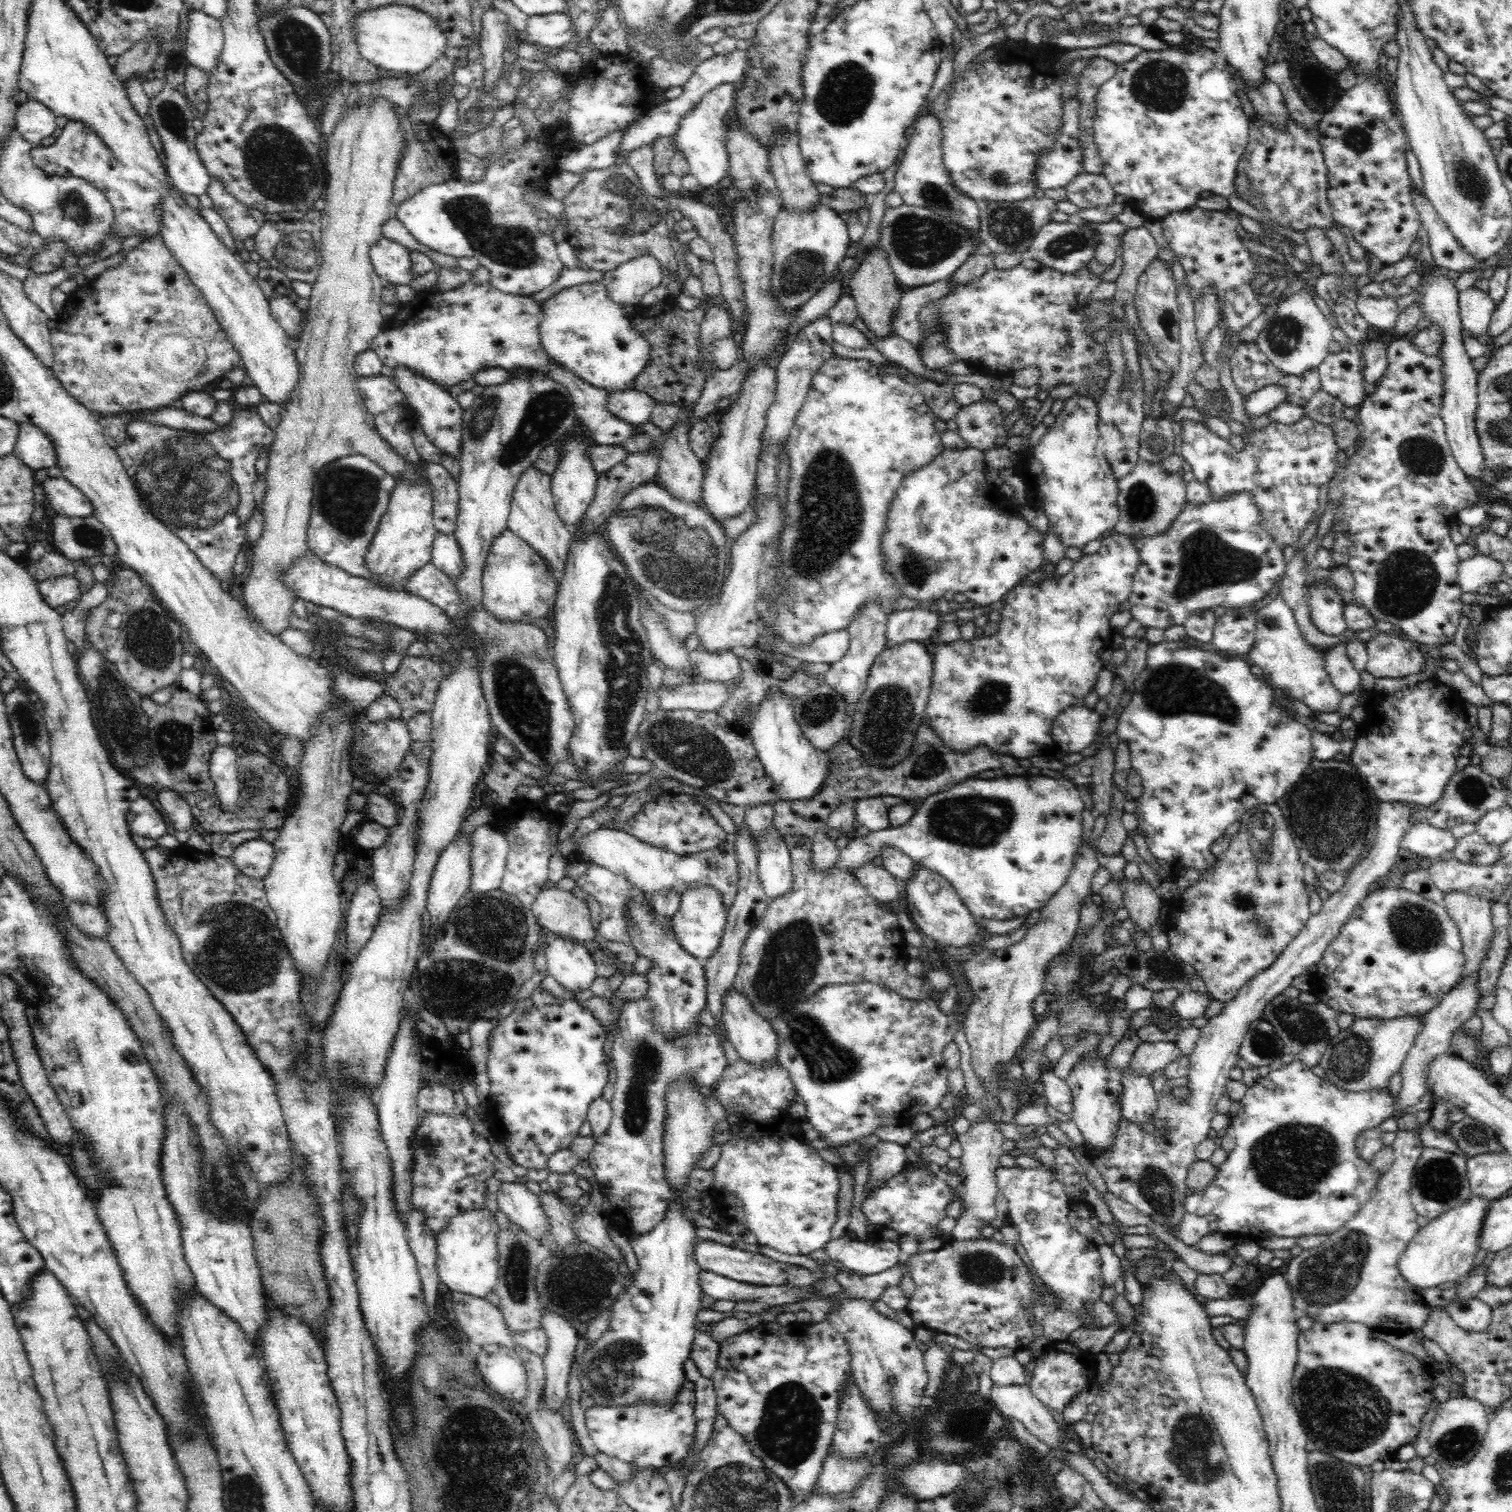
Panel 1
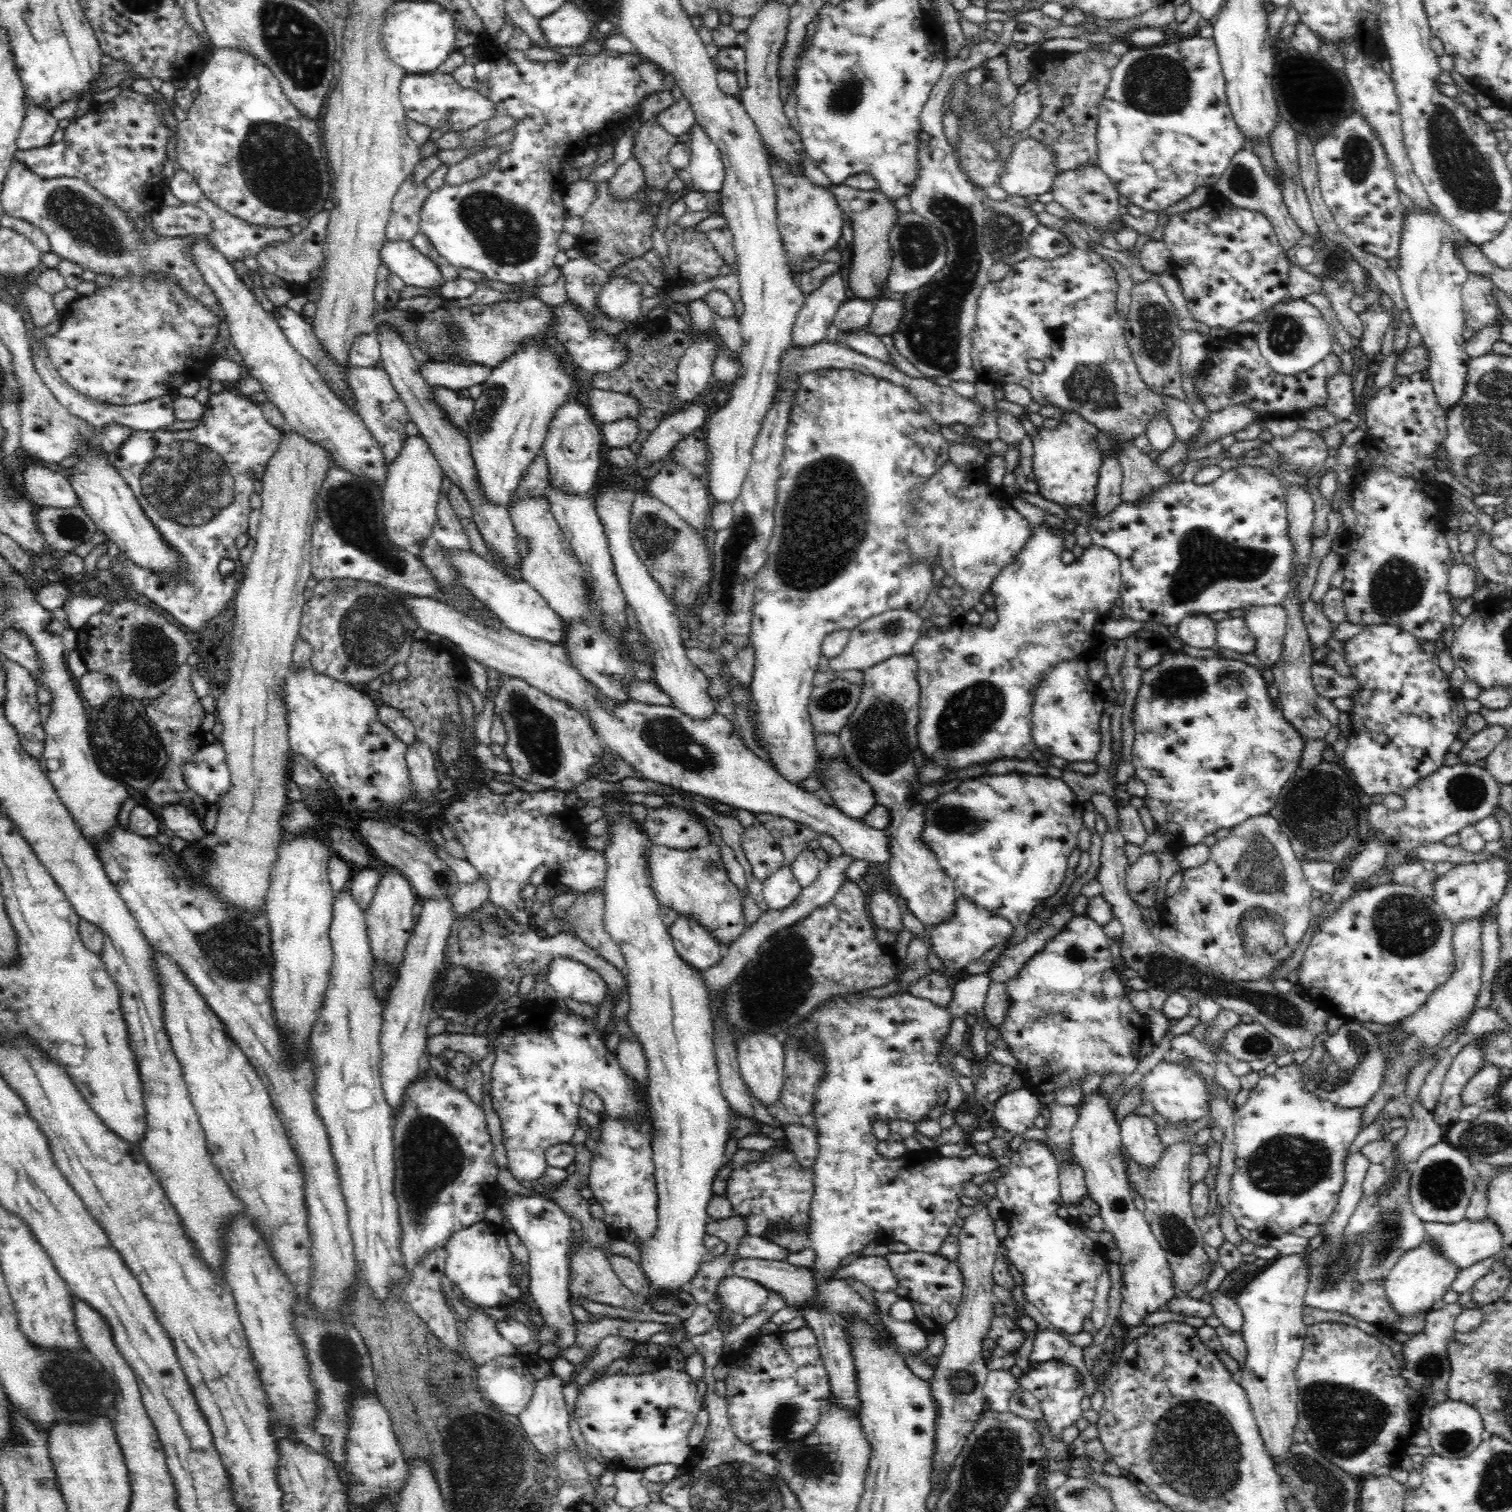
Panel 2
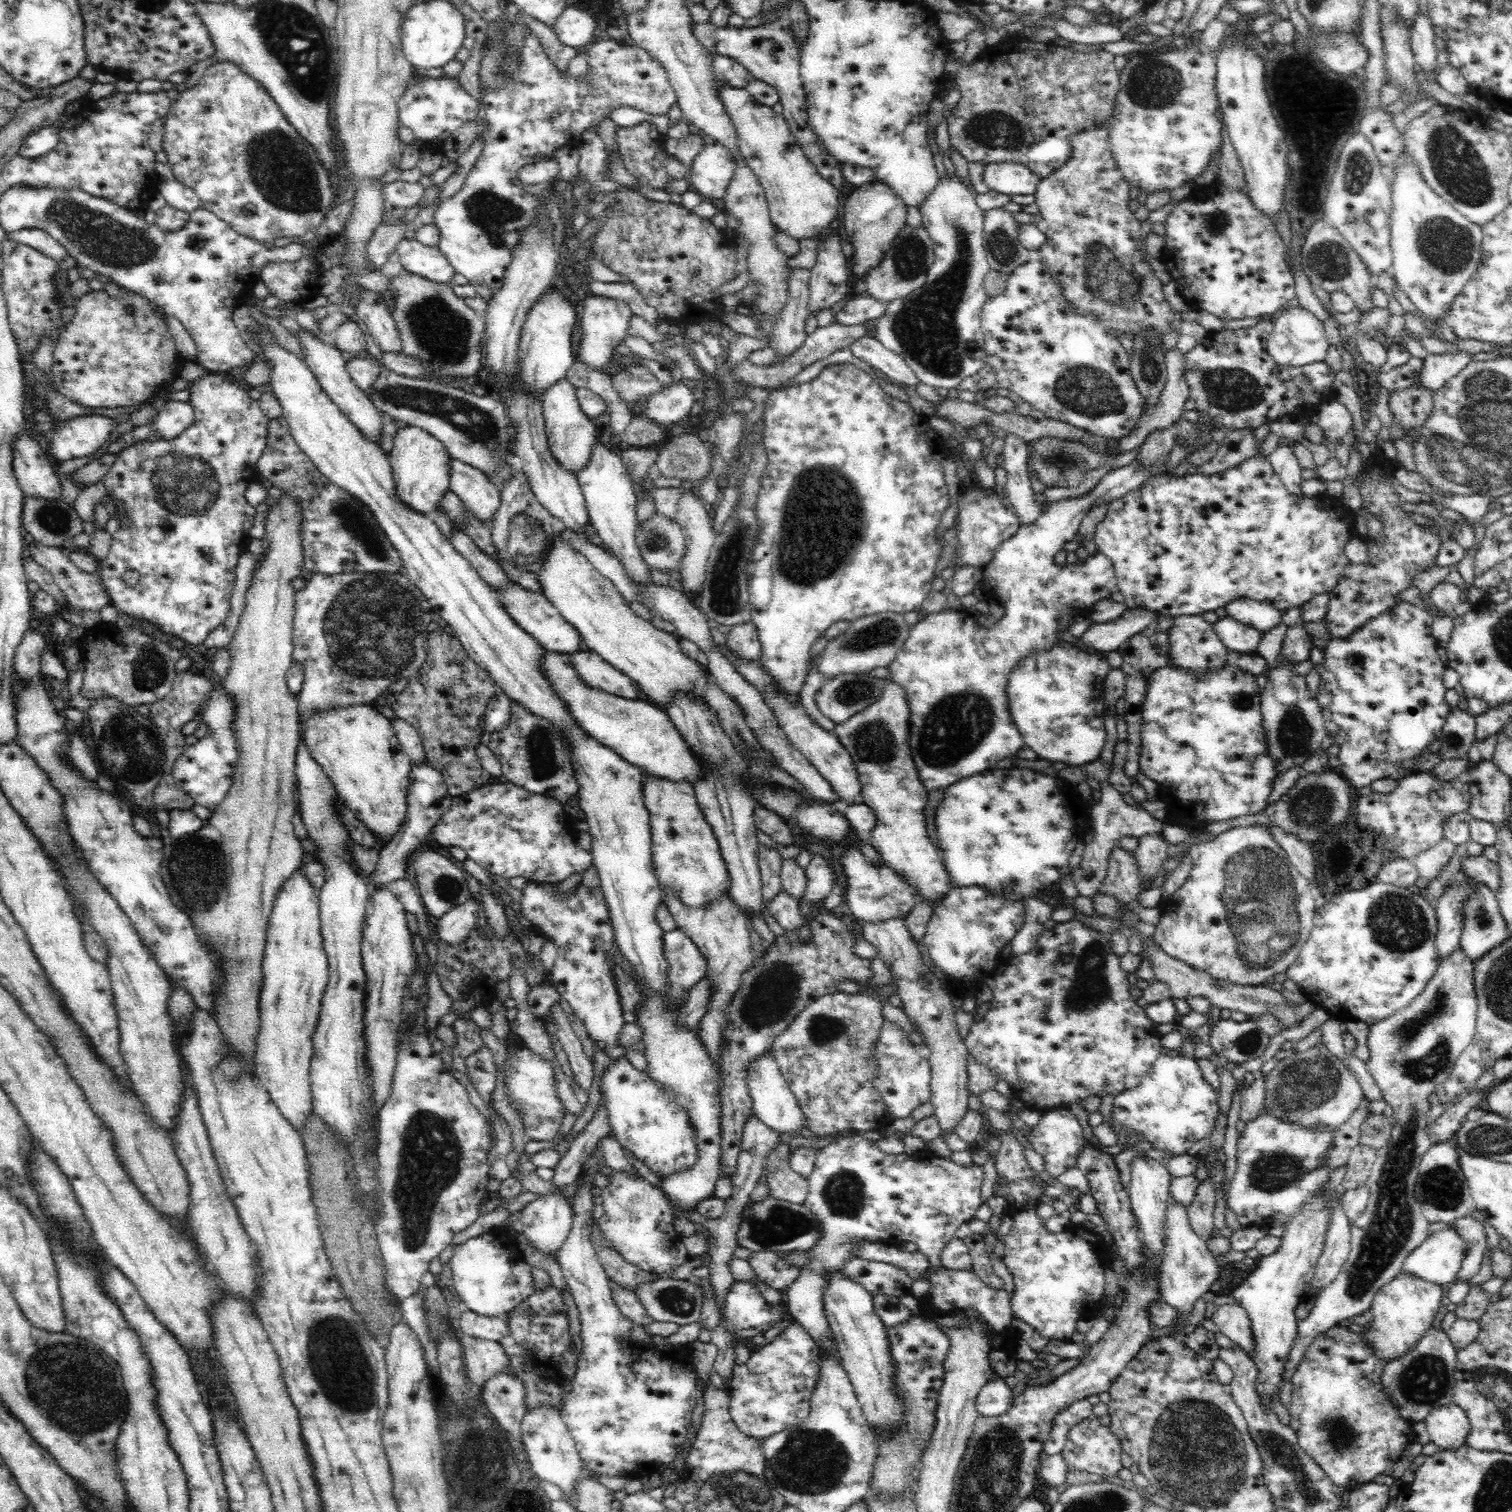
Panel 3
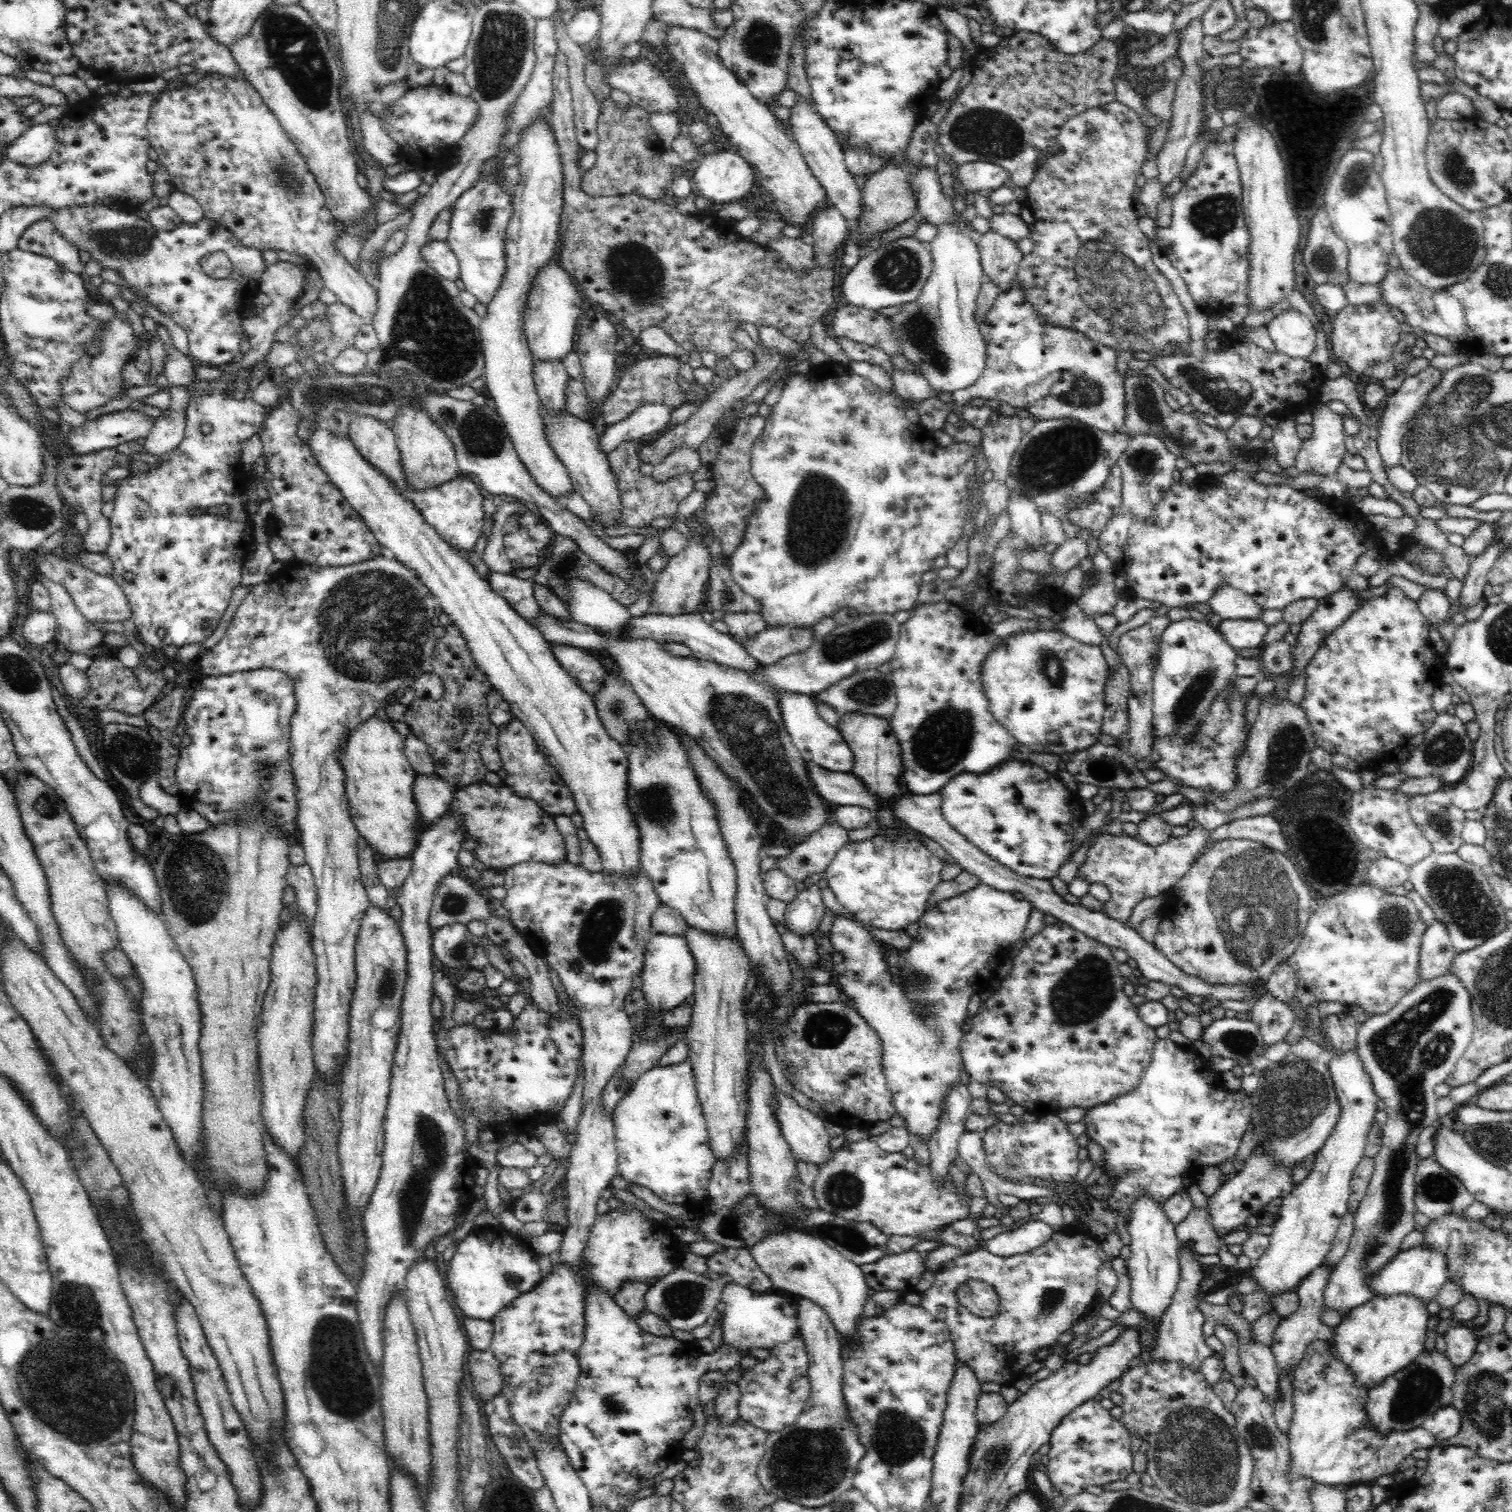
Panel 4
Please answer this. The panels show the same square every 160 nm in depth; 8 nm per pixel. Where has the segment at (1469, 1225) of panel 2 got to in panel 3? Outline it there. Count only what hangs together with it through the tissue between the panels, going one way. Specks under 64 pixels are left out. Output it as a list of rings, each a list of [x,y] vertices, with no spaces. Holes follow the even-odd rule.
[[[1432,1225],[1431,1233],[1426,1237],[1426,1240],[1404,1258],[1400,1274],[1408,1274],[1425,1283],[1440,1285],[1440,1288],[1444,1290],[1442,1308],[1445,1308],[1448,1304],[1446,1296],[1449,1296],[1449,1285],[1455,1280],[1456,1274],[1460,1270],[1460,1264],[1462,1264],[1462,1250],[1464,1250],[1464,1243],[1458,1237],[1456,1230]]]

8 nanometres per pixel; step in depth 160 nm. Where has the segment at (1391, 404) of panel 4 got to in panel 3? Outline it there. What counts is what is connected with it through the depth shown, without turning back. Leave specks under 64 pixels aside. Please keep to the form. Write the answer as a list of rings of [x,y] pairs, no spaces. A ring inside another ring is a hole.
[[[1464,351],[1443,355],[1429,354],[1422,362],[1422,368],[1418,372],[1414,385],[1420,389],[1428,389],[1432,394],[1441,392],[1448,380],[1456,376],[1456,373],[1470,361],[1472,355]]]

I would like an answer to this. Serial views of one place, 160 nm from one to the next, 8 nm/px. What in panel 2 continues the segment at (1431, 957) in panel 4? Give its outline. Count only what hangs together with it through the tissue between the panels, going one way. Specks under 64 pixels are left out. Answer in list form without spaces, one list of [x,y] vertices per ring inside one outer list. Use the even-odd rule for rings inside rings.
[[[1489,855],[1487,861],[1478,864],[1454,865],[1454,868],[1435,881],[1432,895],[1436,904],[1444,911],[1444,917],[1452,923],[1452,926],[1456,926],[1465,920],[1476,919],[1482,912],[1486,912],[1486,908],[1496,905],[1500,896],[1504,894],[1506,880],[1508,880],[1506,859]]]

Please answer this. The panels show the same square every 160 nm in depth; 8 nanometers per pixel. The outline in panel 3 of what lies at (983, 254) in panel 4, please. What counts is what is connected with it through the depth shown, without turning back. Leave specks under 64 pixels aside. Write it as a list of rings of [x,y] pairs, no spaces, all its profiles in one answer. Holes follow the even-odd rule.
[[[1000,207],[984,213],[982,248],[991,271],[1009,275],[1029,261],[1030,252],[1017,238],[1016,228],[1012,215]]]

